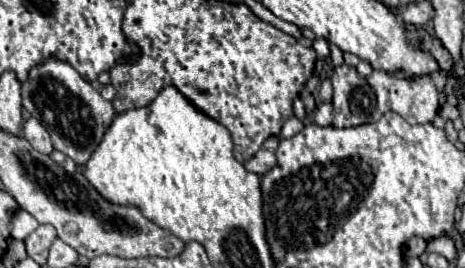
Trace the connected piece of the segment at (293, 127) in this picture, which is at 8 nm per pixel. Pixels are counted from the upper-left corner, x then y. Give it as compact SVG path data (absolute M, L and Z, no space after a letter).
M291 116L291 118L283 124L283 130L281 130L279 138L281 138L281 140L283 140L283 138L291 138L293 134L297 134L297 132L301 132L301 130L303 130L303 122L301 122L299 118Z

